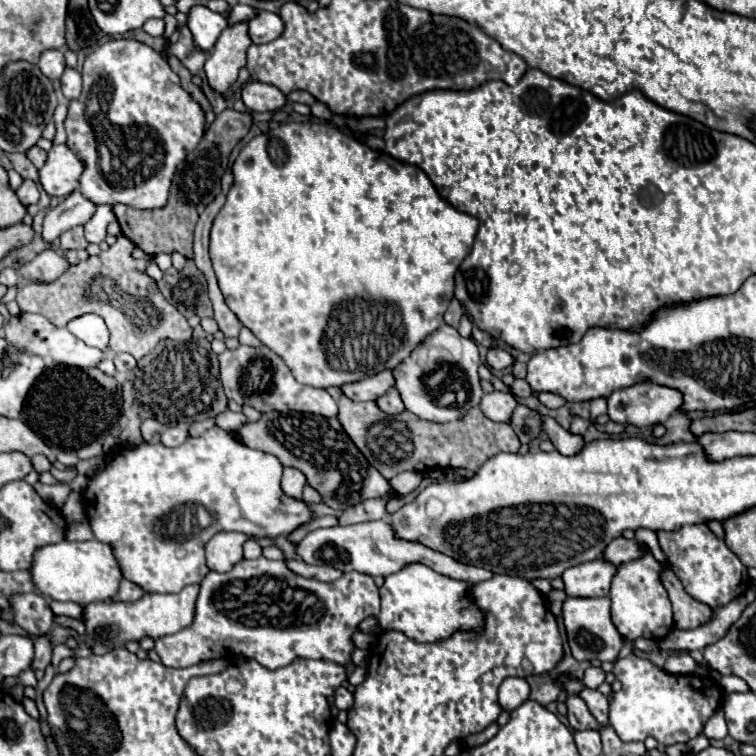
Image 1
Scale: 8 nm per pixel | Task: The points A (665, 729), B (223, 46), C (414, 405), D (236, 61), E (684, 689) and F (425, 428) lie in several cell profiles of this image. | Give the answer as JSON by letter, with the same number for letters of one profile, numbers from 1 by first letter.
{"A":1,"B":2,"C":3,"D":2,"E":1,"F":4}

